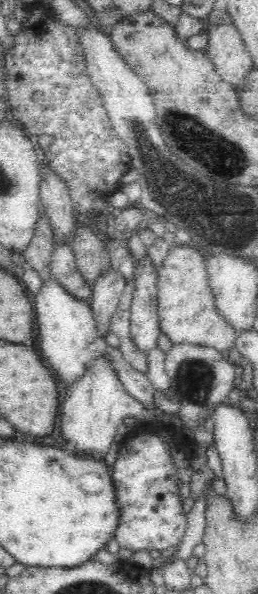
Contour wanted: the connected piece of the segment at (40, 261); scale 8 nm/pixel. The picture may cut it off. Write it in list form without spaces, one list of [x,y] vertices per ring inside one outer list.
[[[40,207],[33,238],[23,251],[23,256],[28,265],[36,268],[42,283],[51,276],[48,269],[53,247],[52,226],[50,226],[50,220],[44,216],[44,212],[41,211]]]

